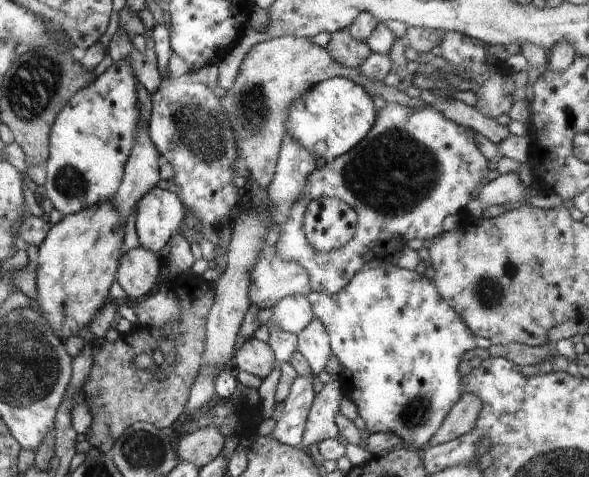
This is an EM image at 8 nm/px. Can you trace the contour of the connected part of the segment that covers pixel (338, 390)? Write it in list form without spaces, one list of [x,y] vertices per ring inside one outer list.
[[[341,380],[330,381],[314,396],[314,402],[312,402],[312,406],[310,406],[305,430],[302,434],[302,440],[300,440],[300,444],[298,444],[298,448],[309,451],[309,447],[315,443],[320,443],[325,439],[338,439],[340,437],[334,418],[336,418],[336,414],[338,414],[341,401],[344,397],[342,385],[343,382]]]

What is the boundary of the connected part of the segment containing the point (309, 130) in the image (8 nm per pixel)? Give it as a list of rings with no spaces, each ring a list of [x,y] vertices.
[[[330,78],[317,83],[292,102],[284,122],[285,136],[298,142],[300,148],[316,160],[324,158],[330,162],[352,151],[366,137],[374,126],[376,114],[373,98],[363,86],[348,78]]]

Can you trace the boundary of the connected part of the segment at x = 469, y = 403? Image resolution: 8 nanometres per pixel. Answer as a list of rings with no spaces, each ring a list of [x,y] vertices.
[[[463,394],[446,414],[442,426],[436,430],[434,437],[430,438],[428,445],[423,448],[443,444],[468,434],[472,428],[475,428],[483,405],[480,396]]]

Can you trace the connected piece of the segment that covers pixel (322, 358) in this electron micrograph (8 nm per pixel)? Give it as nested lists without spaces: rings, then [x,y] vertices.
[[[314,318],[297,336],[297,350],[306,358],[308,366],[318,375],[325,370],[331,356],[328,332],[322,322]]]

